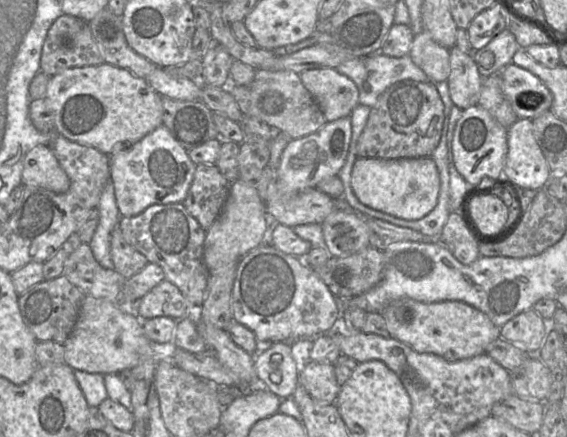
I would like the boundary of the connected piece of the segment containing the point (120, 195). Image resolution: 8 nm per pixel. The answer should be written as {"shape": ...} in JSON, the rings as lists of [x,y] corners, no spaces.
{"shape":[[[162,124],[127,150],[110,156],[110,180],[121,217],[136,216],[154,204],[182,203],[194,179],[196,164]]]}

